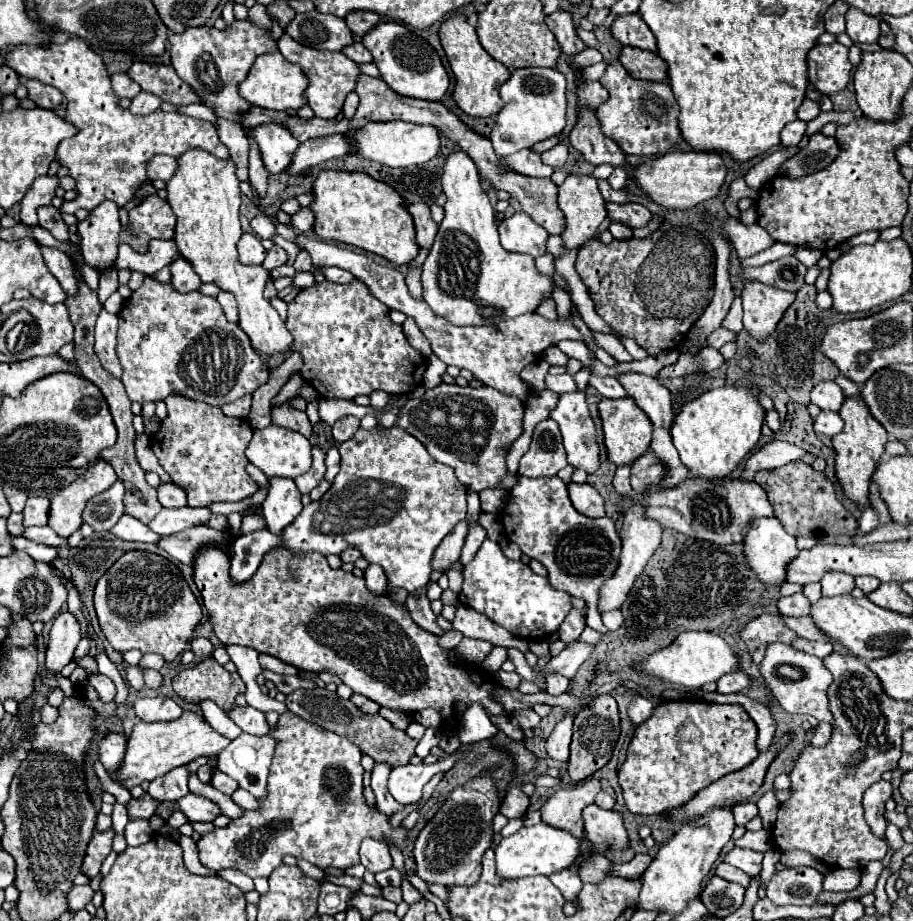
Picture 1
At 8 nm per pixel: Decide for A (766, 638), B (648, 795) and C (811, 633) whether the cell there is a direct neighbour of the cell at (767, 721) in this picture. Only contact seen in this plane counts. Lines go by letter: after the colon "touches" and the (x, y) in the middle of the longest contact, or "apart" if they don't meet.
A: apart
B: touches (743, 709)
C: apart

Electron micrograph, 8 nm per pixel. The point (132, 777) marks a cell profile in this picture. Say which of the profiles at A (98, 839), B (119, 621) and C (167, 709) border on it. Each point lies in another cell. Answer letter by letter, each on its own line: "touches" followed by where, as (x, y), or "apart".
A: apart
B: apart
C: touches (163, 720)

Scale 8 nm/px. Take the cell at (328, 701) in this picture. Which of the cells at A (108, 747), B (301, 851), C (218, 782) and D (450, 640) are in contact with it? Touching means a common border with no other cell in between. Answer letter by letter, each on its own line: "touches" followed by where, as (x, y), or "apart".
A: apart
B: touches (328, 730)
C: apart
D: apart

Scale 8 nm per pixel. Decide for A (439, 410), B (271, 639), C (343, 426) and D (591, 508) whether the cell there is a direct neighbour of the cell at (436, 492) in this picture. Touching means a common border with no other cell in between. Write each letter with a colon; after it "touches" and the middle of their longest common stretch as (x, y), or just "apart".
A: touches (431, 455)
B: touches (303, 553)
C: touches (351, 437)
D: apart

